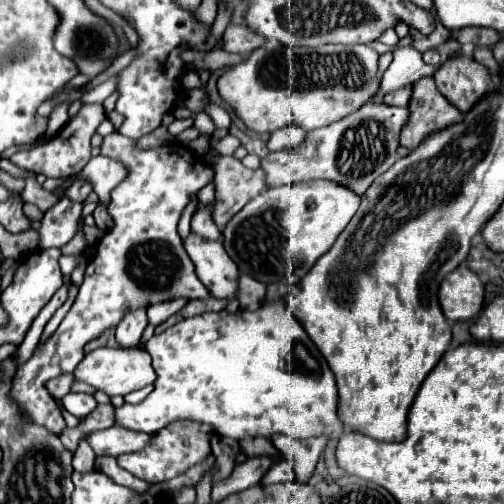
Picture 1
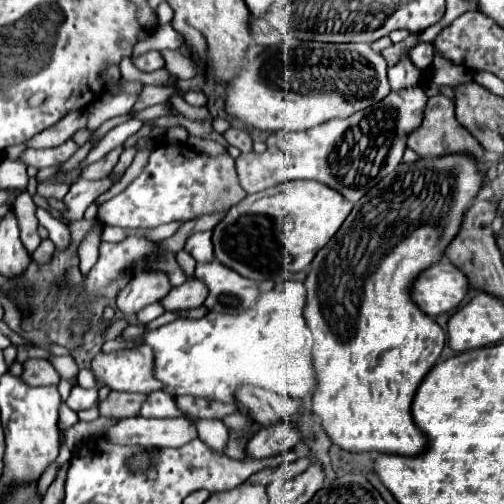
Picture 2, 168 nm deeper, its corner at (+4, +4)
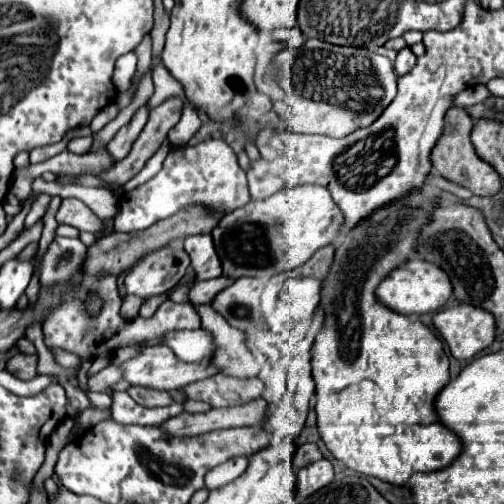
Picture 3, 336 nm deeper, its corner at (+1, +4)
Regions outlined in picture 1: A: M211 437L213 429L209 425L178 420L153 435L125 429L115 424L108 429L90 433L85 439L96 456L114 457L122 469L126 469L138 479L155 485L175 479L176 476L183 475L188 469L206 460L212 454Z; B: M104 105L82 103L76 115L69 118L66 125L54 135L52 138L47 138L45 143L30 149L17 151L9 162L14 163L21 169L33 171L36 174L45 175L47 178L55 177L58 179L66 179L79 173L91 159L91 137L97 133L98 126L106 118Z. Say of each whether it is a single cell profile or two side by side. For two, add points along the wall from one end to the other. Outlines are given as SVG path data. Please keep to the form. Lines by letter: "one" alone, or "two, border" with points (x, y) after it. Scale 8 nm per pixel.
A: two, border (152, 435), (149, 442), (142, 448), (131, 452), (123, 452), (115, 457)
B: one

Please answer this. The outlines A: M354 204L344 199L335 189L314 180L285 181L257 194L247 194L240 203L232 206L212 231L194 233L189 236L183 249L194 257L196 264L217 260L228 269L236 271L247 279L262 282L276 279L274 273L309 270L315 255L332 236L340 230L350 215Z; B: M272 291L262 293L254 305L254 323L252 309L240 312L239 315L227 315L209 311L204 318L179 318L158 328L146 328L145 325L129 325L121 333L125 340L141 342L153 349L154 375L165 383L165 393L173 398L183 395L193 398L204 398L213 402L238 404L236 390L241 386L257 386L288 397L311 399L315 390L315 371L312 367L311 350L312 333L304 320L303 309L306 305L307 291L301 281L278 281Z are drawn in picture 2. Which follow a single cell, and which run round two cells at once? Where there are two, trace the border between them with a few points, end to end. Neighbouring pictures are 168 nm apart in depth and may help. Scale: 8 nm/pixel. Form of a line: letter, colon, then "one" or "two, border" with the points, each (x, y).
A: two, border (212, 231), (210, 239), (215, 259)
B: one

